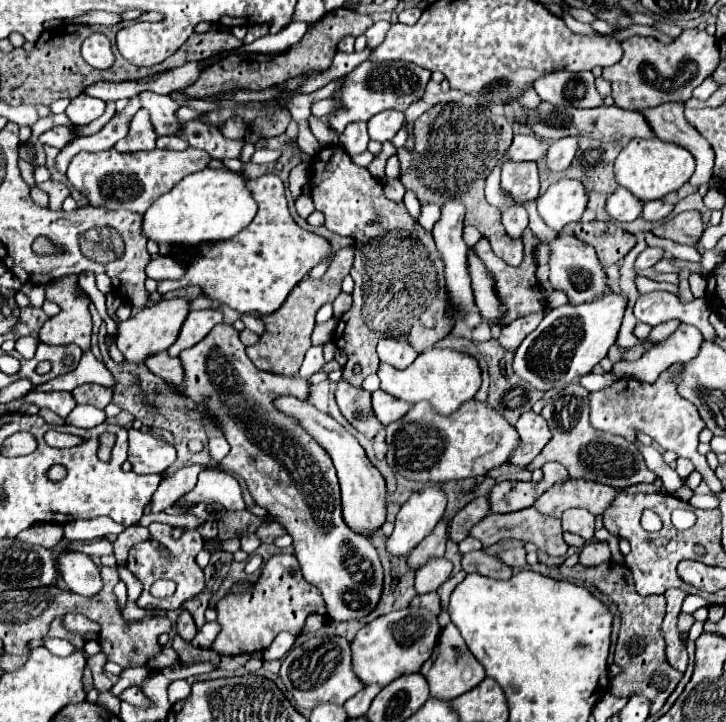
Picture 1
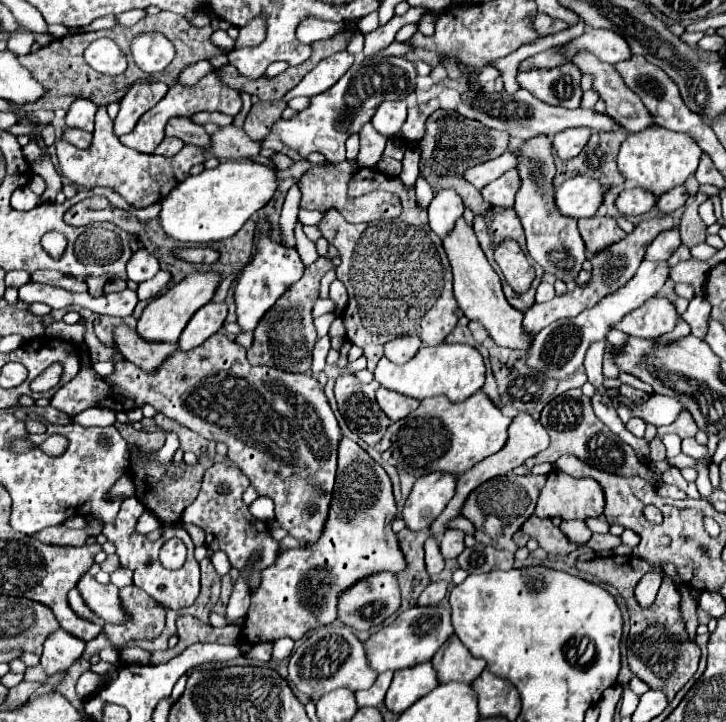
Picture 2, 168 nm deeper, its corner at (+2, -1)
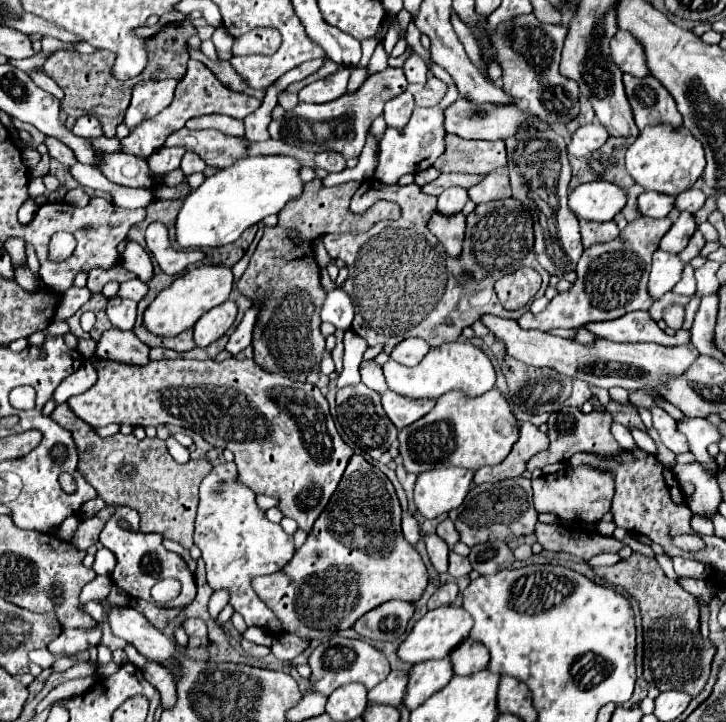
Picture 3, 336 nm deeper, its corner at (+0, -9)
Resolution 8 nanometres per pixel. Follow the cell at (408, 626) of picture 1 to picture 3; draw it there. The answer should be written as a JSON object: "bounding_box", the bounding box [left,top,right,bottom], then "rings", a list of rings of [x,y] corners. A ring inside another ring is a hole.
{"bounding_box":[397,606,473,664],"rings":[[[445,606],[445,608],[437,608],[437,610],[429,610],[415,626],[413,630],[407,634],[407,638],[399,644],[397,648],[397,658],[405,664],[419,664],[419,662],[427,662],[427,660],[439,660],[451,654],[453,648],[457,648],[469,634],[473,626],[471,616],[463,610],[463,608],[455,608],[455,606]]]}

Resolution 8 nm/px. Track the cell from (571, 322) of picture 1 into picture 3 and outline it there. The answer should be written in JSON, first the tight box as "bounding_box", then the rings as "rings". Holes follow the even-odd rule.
{"bounding_box":[649,250,683,298],"rings":[[[657,250],[653,254],[653,268],[649,274],[649,296],[661,298],[665,292],[669,292],[681,278],[683,262],[675,254],[665,254],[663,250]]]}

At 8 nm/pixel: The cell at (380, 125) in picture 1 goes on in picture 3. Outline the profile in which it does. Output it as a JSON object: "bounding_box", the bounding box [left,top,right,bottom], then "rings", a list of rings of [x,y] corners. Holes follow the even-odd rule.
{"bounding_box":[385,92,415,128],"rings":[[[409,92],[401,94],[397,98],[391,98],[385,104],[385,122],[387,122],[387,126],[403,128],[409,122],[413,108],[415,108],[415,104],[413,104],[413,96]]]}

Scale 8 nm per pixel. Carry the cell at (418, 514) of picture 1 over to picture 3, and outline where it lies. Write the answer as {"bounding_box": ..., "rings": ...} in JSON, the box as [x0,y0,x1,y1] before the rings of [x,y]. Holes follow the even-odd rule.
{"bounding_box":[413,466,473,520],"rings":[[[455,466],[419,474],[413,496],[419,516],[433,520],[461,506],[463,498],[471,488],[471,480],[473,480],[473,470]]]}

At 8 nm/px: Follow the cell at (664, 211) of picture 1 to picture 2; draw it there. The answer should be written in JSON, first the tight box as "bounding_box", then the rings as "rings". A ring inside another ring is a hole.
{"bounding_box":[657,186,689,214],"rings":[[[677,186],[677,188],[669,190],[667,194],[659,196],[659,200],[657,200],[657,208],[659,208],[661,212],[669,214],[669,212],[673,212],[673,210],[677,210],[677,208],[685,206],[687,198],[689,198],[687,188],[685,188],[685,186]]]}

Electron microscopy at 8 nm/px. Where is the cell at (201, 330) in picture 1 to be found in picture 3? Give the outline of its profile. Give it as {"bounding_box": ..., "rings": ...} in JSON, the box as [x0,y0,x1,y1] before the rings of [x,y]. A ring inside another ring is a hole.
{"bounding_box":[193,300,237,348],"rings":[[[227,300],[217,308],[205,312],[193,326],[195,344],[199,348],[207,348],[211,342],[221,338],[229,330],[229,326],[235,322],[235,316],[237,316],[237,304],[233,300]]]}

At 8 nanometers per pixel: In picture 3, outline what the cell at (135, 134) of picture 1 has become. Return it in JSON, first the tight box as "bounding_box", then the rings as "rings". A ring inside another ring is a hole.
{"bounding_box":[121,60,261,160],"rings":[[[189,60],[187,74],[185,74],[183,80],[179,80],[179,84],[175,88],[173,102],[163,112],[159,112],[155,118],[145,120],[145,122],[141,122],[141,126],[131,130],[131,134],[121,140],[121,150],[127,152],[127,154],[133,154],[137,158],[147,160],[153,154],[153,150],[163,148],[165,146],[165,138],[169,138],[169,134],[181,130],[189,118],[203,116],[203,114],[227,114],[231,118],[243,120],[247,114],[255,112],[259,106],[261,106],[261,100],[229,90],[227,86],[223,86],[219,82],[219,78],[203,62]]]}

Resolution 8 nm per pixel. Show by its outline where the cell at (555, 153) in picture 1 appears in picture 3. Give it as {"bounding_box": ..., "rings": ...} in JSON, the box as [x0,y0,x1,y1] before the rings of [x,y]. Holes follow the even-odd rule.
{"bounding_box":[567,122,609,158],"rings":[[[591,122],[591,124],[583,124],[579,126],[579,130],[573,132],[571,142],[567,144],[567,152],[575,158],[587,156],[589,152],[597,150],[601,144],[605,144],[609,138],[607,130],[599,124],[599,122]]]}

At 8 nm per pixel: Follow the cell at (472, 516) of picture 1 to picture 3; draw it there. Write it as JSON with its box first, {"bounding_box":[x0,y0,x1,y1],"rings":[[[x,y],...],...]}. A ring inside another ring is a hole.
{"bounding_box":[449,552,471,576],"rings":[[[449,552],[449,574],[451,576],[465,576],[471,572],[471,566],[469,566],[469,560],[455,554],[455,552]]]}

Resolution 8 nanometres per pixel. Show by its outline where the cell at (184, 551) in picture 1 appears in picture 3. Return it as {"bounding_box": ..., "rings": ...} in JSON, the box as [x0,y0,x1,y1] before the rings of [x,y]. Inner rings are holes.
{"bounding_box":[101,506,197,608],"rings":[[[121,506],[115,510],[115,516],[105,524],[103,532],[101,532],[101,544],[105,548],[109,548],[115,558],[117,558],[117,566],[111,574],[113,582],[117,586],[121,586],[129,596],[133,598],[141,598],[141,600],[151,600],[151,588],[155,582],[163,580],[163,578],[175,578],[181,582],[183,590],[179,594],[179,598],[175,598],[169,604],[163,604],[167,608],[185,608],[189,606],[195,596],[197,596],[197,584],[195,584],[195,576],[189,570],[189,564],[175,552],[169,552],[161,546],[161,536],[159,534],[143,534],[143,532],[135,532],[135,528],[139,528],[139,516],[133,508],[129,506]],[[119,520],[125,520],[129,524],[129,528],[121,528]]]}

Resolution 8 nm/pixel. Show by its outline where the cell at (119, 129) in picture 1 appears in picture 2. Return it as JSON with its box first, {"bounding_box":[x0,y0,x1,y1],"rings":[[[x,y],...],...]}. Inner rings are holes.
{"bounding_box":[115,82,169,134],"rings":[[[141,82],[141,84],[133,84],[127,94],[123,96],[121,110],[115,118],[115,134],[129,134],[137,120],[151,110],[165,94],[167,94],[169,86],[165,82]]]}

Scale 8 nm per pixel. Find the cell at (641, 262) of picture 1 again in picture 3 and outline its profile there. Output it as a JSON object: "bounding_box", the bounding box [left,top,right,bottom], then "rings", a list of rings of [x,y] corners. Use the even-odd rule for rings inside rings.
{"bounding_box":[659,212,695,254],"rings":[[[681,212],[677,222],[671,226],[671,230],[661,238],[659,248],[669,254],[679,254],[685,250],[693,232],[695,232],[695,218],[689,212]]]}

